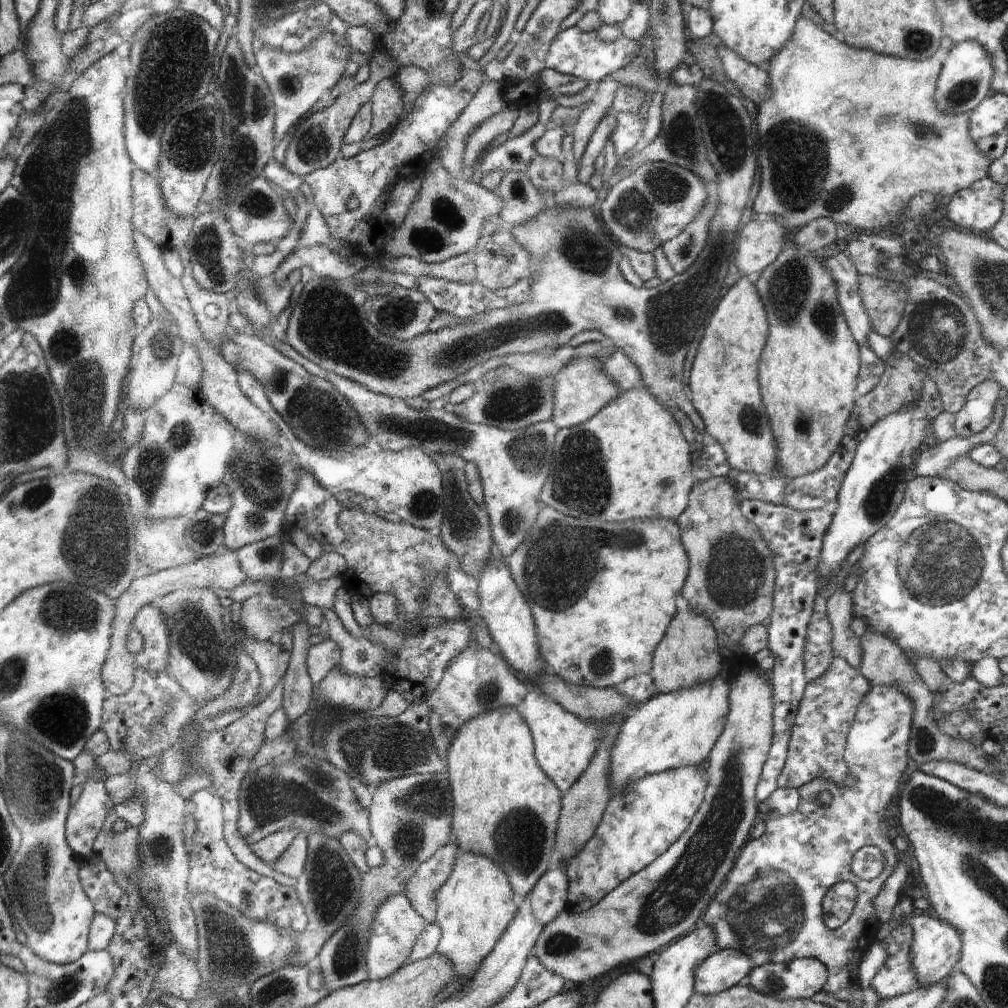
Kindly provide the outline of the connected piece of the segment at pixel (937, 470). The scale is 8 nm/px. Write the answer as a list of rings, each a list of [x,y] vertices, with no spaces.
[[[1003,398],[997,400],[995,415],[992,422],[982,432],[960,438],[955,436],[937,445],[925,445],[916,455],[915,473],[918,477],[942,477],[948,465],[959,456],[969,453],[977,444],[990,443],[995,437],[1004,414]]]

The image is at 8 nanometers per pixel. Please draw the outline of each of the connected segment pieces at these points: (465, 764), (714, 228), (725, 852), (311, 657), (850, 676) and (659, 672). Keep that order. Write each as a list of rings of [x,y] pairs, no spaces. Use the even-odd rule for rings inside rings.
[[[506,705],[493,708],[461,728],[446,759],[446,773],[450,784],[453,784],[454,834],[460,851],[493,860],[509,877],[514,890],[522,896],[528,895],[537,880],[548,871],[548,858],[551,858],[554,836],[557,836],[556,824],[558,816],[561,816],[559,788],[537,763],[536,744],[532,744],[529,724],[526,724],[517,707]]]
[[[704,78],[696,86],[680,86],[662,81],[648,108],[642,138],[626,154],[626,157],[633,157],[637,166],[624,166],[611,176],[609,192],[600,204],[600,214],[616,242],[641,253],[652,253],[658,246],[662,246],[675,272],[686,270],[706,246],[706,252],[702,252],[702,260],[698,260],[698,264],[694,264],[690,272],[675,275],[653,288],[632,286],[624,280],[622,273],[616,268],[620,258],[614,258],[606,248],[608,236],[598,226],[594,214],[580,207],[560,209],[551,202],[550,208],[533,221],[514,227],[511,231],[500,227],[494,236],[483,238],[484,243],[476,244],[471,256],[477,272],[477,281],[491,291],[511,287],[525,279],[530,274],[532,261],[536,260],[541,268],[531,284],[529,301],[512,309],[495,310],[486,314],[484,319],[473,317],[470,320],[463,320],[454,327],[444,327],[436,332],[428,330],[424,335],[415,336],[409,341],[397,341],[394,337],[382,334],[368,320],[362,308],[368,296],[364,290],[360,290],[361,284],[356,284],[352,280],[332,280],[313,275],[305,283],[306,286],[303,286],[304,290],[298,298],[298,304],[289,318],[285,342],[328,373],[336,373],[338,376],[361,384],[373,393],[401,398],[407,406],[424,410],[432,405],[429,400],[422,398],[423,392],[452,380],[466,370],[494,357],[526,352],[526,335],[530,331],[538,330],[538,336],[540,336],[538,348],[541,351],[550,345],[566,346],[573,336],[583,330],[600,330],[602,334],[614,338],[614,348],[630,356],[639,368],[644,386],[651,394],[666,408],[673,407],[682,412],[698,432],[705,433],[705,421],[684,394],[684,386],[682,386],[684,358],[690,342],[694,340],[694,336],[701,334],[704,326],[709,322],[712,310],[720,300],[720,288],[724,284],[730,260],[734,258],[737,249],[736,238],[739,234],[740,216],[748,202],[748,192],[756,176],[758,142],[752,136],[752,120],[748,118],[748,112],[744,110],[740,98],[732,96],[722,84],[712,82],[710,79]],[[706,184],[710,184],[708,202],[706,202],[706,192],[708,192]],[[718,194],[722,194],[720,200],[718,200]],[[590,252],[606,252],[606,256],[596,258],[596,262],[592,264],[592,276],[590,276]]]
[[[760,668],[742,671],[733,680],[729,718],[704,767],[709,776],[709,786],[706,787],[700,810],[689,824],[690,832],[686,832],[686,836],[682,836],[682,840],[678,840],[678,844],[674,844],[662,860],[653,860],[650,868],[643,868],[642,872],[637,872],[638,876],[629,876],[588,911],[570,913],[564,910],[548,924],[537,940],[535,956],[550,972],[558,973],[564,980],[572,980],[575,984],[588,978],[598,978],[618,964],[638,960],[695,929],[694,922],[702,916],[702,908],[713,902],[714,892],[718,892],[724,876],[733,870],[732,864],[736,862],[740,848],[745,846],[752,826],[760,820],[755,790],[771,747],[773,706],[773,684]]]
[[[324,639],[317,645],[310,645],[307,652],[307,671],[314,685],[320,683],[341,659],[340,647],[334,640]]]
[[[834,657],[822,676],[807,683],[791,730],[785,765],[777,778],[778,787],[799,789],[803,784],[814,779],[832,781],[839,788],[846,786],[847,775],[850,772],[843,757],[847,734],[854,722],[858,705],[862,697],[870,690],[871,685],[858,668],[850,666],[844,657]]]
[[[686,609],[677,611],[668,633],[657,647],[653,660],[652,675],[657,692],[671,693],[708,683],[722,671],[720,646],[713,621],[701,612]]]

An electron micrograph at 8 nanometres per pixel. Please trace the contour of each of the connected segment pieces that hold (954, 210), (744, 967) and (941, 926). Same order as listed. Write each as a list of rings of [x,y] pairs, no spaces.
[[[990,177],[973,182],[968,188],[956,191],[952,195],[949,205],[945,208],[947,215],[956,226],[963,226],[969,231],[983,233],[989,230],[1000,220],[1003,213],[1003,190],[1004,185],[994,182]]]
[[[720,949],[696,972],[695,993],[715,995],[738,985],[754,968],[751,958],[736,949]]]
[[[915,912],[907,923],[913,928],[913,939],[911,944],[911,961],[915,968],[915,977],[919,985],[928,985],[946,979],[955,968],[960,958],[962,941],[960,933],[946,921],[931,918],[921,912]]]

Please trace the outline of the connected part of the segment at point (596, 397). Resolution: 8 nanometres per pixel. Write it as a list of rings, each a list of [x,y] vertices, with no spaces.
[[[584,343],[575,348],[573,361],[555,379],[556,396],[554,396],[554,424],[558,428],[570,428],[585,423],[596,415],[610,401],[616,400],[623,391],[609,379],[602,370],[600,362],[600,343]]]

